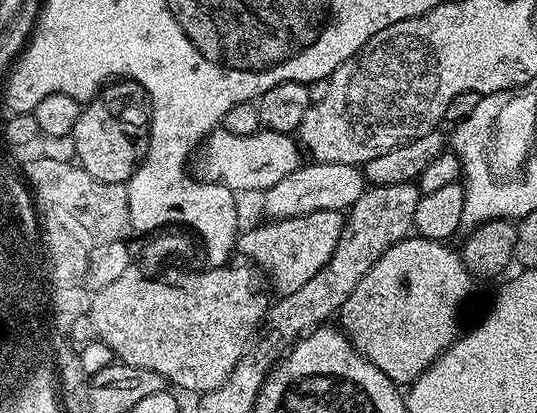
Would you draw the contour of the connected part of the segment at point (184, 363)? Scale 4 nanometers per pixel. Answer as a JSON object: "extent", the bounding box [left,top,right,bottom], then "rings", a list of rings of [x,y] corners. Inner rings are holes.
{"extent":[90,264,270,395],"rings":[[[233,264],[223,269],[209,267],[204,277],[180,277],[180,273],[172,273],[168,285],[160,285],[160,281],[144,281],[140,273],[125,267],[116,278],[113,276],[109,280],[107,286],[95,290],[90,313],[100,313],[97,338],[107,344],[123,364],[158,371],[169,386],[177,385],[172,386],[177,390],[203,395],[222,387],[238,359],[242,359],[250,347],[270,308],[270,300],[264,294],[265,278],[251,264],[240,264],[244,265]]]}

